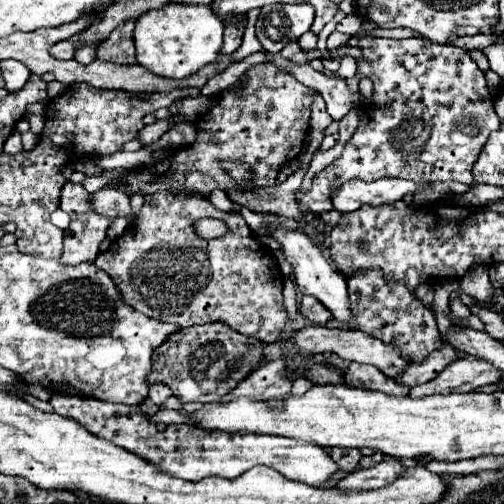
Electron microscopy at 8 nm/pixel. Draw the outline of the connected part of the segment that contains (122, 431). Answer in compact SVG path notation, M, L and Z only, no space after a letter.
M52 394L50 404L56 414L66 418L74 418L80 426L90 430L94 436L106 438L108 442L138 454L140 458L150 460L166 474L174 474L176 478L188 482L200 482L202 478L220 476L220 478L238 478L256 464L264 464L280 472L284 478L298 480L310 486L322 486L328 478L338 470L336 462L316 444L284 438L284 436L268 436L268 434L226 434L220 430L194 430L194 426L186 424L170 424L166 430L158 430L154 422L150 422L136 406L126 404L110 404L94 398L80 398L70 394Z

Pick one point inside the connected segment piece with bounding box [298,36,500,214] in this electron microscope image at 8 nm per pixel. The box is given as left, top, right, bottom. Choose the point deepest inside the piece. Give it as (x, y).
(431, 113)

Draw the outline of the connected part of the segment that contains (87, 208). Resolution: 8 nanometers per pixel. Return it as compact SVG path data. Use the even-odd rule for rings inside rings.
M66 182L62 188L62 210L70 216L70 226L64 230L64 252L60 260L70 266L70 264L82 264L82 262L94 262L94 258L100 254L100 242L106 238L106 230L112 222L112 218L100 216L92 210L90 204L90 194L84 190L82 184Z

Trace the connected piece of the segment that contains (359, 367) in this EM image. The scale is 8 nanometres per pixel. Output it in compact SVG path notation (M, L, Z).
M356 362L350 364L350 368L346 370L346 384L352 388L380 390L380 392L392 394L392 396L406 396L410 392L408 386L394 382L392 378L382 374L378 368L366 366L366 364L356 364Z

